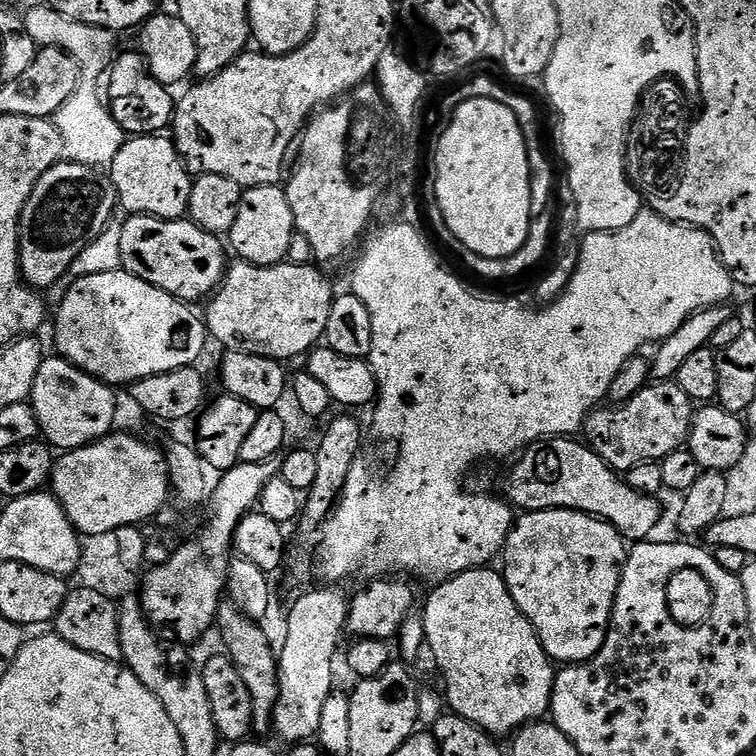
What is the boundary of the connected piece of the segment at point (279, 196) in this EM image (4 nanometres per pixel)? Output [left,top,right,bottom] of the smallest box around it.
[226,184,297,266]

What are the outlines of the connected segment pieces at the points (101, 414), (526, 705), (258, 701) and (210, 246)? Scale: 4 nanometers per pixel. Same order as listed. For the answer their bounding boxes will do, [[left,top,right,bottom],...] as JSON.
[[30,355,116,450],[422,567,557,738],[215,602,279,733],[122,215,228,302]]

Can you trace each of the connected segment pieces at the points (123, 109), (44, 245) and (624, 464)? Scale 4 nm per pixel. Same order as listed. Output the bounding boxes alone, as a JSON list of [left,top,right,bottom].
[[106,51,174,137],[20,164,118,290],[586,382,694,474]]

